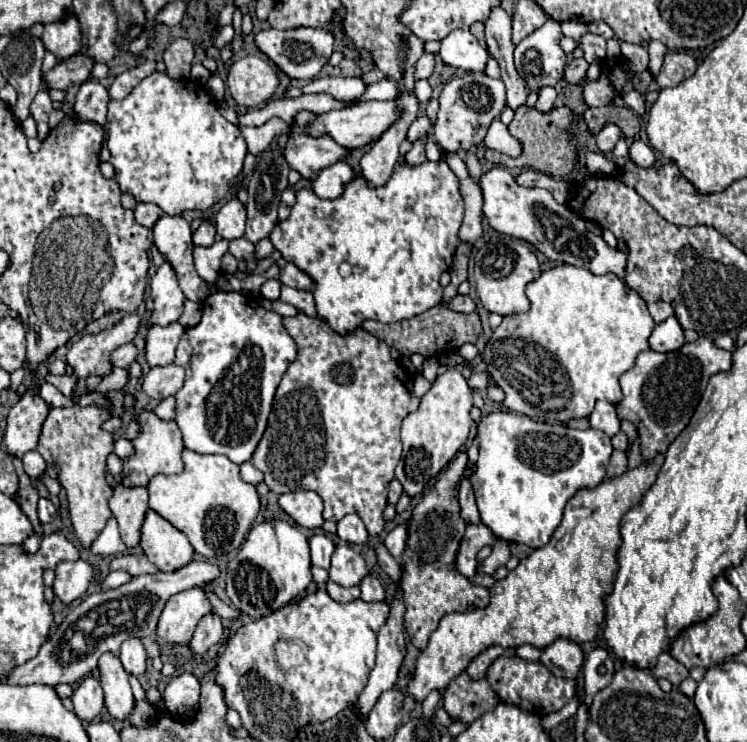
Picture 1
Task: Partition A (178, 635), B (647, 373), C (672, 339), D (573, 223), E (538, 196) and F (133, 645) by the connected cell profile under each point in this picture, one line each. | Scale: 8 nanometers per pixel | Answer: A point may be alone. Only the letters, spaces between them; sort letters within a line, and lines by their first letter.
A
B
C
D E
F

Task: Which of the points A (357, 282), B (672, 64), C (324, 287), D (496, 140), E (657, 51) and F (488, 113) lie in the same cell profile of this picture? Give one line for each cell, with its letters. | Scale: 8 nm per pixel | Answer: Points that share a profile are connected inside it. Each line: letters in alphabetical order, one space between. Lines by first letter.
A C
B
D
E
F

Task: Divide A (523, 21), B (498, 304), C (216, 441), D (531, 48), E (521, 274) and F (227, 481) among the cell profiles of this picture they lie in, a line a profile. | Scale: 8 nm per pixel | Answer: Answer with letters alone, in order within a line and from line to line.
A
B E
C
D
F

